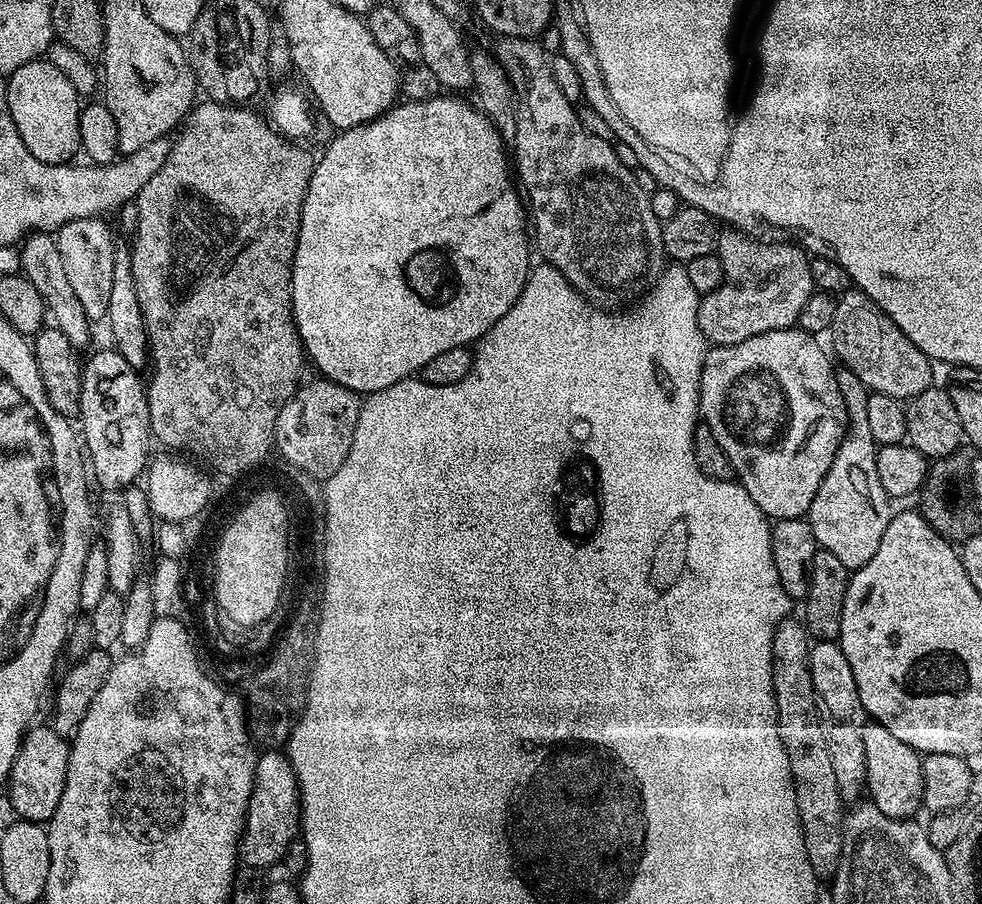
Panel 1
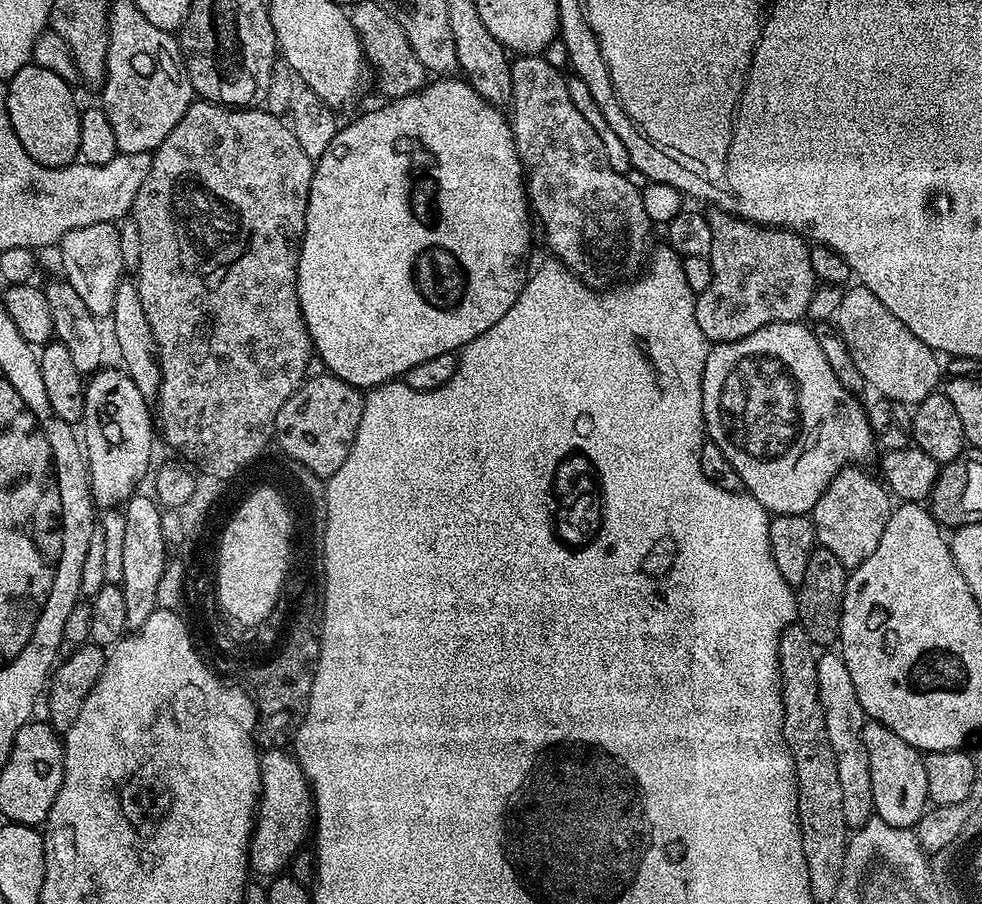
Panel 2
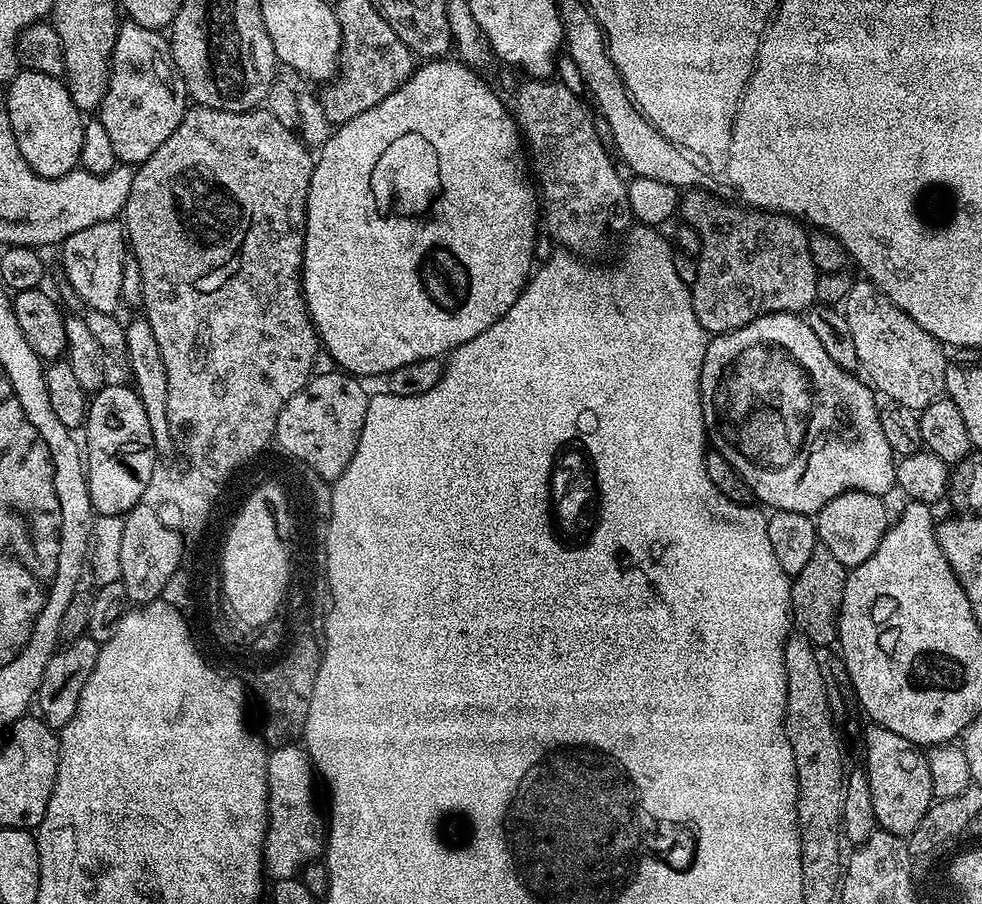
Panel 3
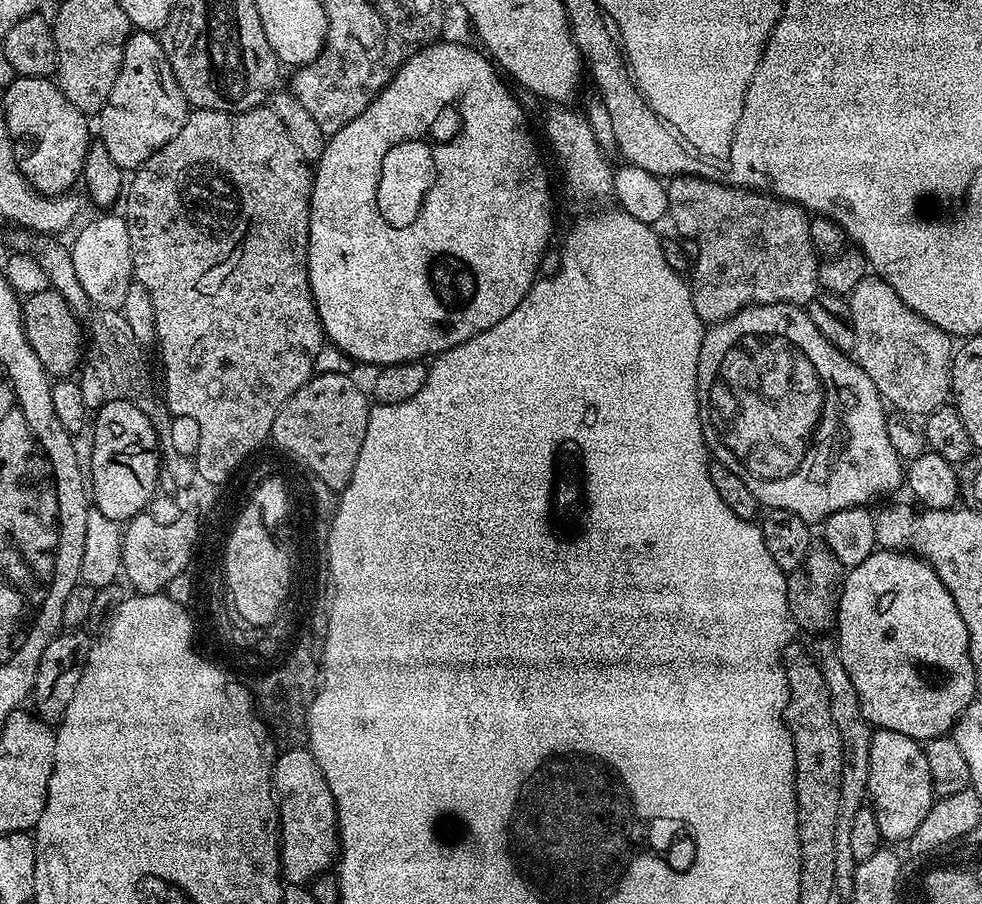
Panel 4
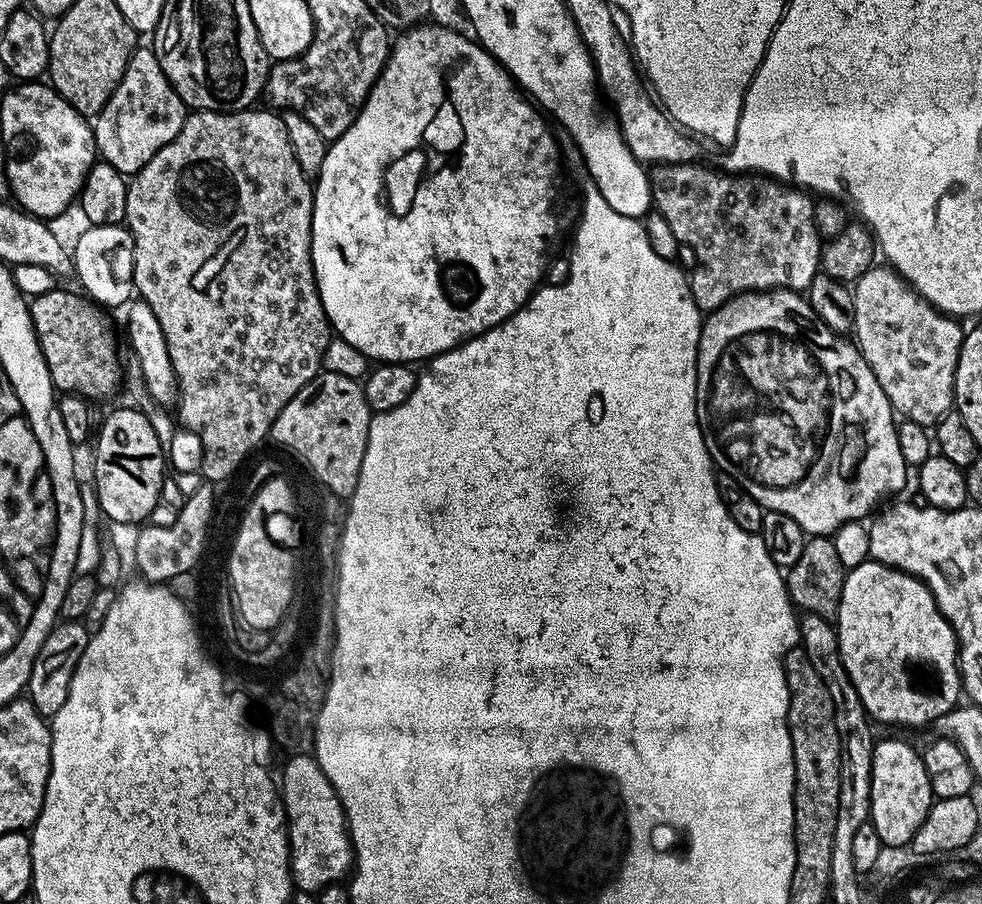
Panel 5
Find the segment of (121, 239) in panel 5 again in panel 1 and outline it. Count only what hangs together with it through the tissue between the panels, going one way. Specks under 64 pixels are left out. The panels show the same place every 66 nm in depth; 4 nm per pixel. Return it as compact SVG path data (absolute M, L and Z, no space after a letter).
M98 216L78 218L74 222L63 224L55 237L56 244L60 248L62 263L66 268L66 276L69 278L85 314L92 322L105 319L110 302L116 242L112 238L112 232L108 229L106 221L107 219Z

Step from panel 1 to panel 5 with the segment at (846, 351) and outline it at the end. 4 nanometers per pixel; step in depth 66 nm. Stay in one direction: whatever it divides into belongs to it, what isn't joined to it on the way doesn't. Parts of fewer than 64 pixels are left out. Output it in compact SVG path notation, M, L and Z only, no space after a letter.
M891 266L883 267L868 268L866 274L862 274L854 281L854 287L851 289L854 302L854 322L852 323L854 343L866 358L870 370L874 370L874 378L878 378L893 409L903 419L932 426L945 412L949 411L953 403L956 390L956 367L966 332L963 327L960 329L959 319L939 312L934 305L925 302Z

